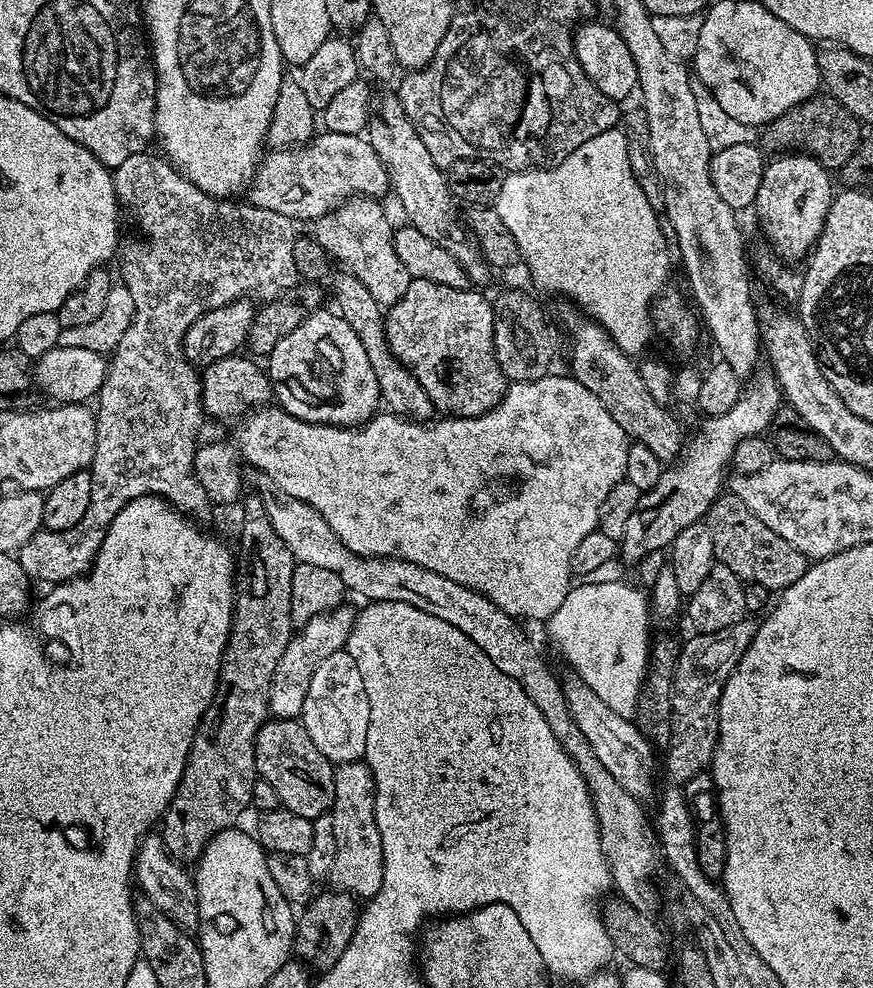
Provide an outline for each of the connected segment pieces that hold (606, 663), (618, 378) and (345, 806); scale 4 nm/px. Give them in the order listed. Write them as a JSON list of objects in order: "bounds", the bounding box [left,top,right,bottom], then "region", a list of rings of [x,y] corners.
[{"bounds":[546,580,650,718],"region":[[[600,580],[597,584],[580,582],[569,587],[566,598],[562,598],[562,606],[547,621],[546,627],[550,635],[556,639],[562,655],[568,659],[575,675],[584,684],[602,698],[602,702],[610,710],[625,718],[635,717],[636,703],[639,700],[640,687],[648,671],[650,641],[648,642],[648,624],[650,625],[650,600],[639,592],[639,587],[631,588],[628,584],[619,584],[616,580]]]},{"bounds":[560,303,682,462],"region":[[[561,303],[560,320],[568,327],[572,335],[572,368],[570,374],[602,406],[606,406],[614,422],[622,426],[622,430],[628,435],[629,441],[644,444],[647,449],[663,462],[672,462],[679,457],[682,447],[682,435],[680,436],[680,424],[667,412],[665,405],[655,400],[648,392],[646,383],[640,377],[637,361],[627,356],[616,345],[614,338],[595,320],[581,314],[571,303]]]},{"bounds":[328,762,384,898],"region":[[[363,762],[339,765],[335,769],[334,798],[330,811],[334,822],[334,866],[330,866],[328,880],[333,889],[346,892],[353,898],[371,898],[378,894],[382,886],[384,863],[382,862],[382,834],[378,834],[378,822],[374,814],[376,801],[376,783],[368,765]]]}]

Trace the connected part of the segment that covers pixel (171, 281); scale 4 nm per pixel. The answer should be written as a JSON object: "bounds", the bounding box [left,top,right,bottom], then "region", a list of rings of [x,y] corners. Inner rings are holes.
{"bounds":[18,150,301,586],"region":[[[145,150],[130,154],[126,162],[111,169],[120,207],[136,219],[144,235],[144,245],[137,250],[136,256],[128,256],[120,264],[120,276],[124,279],[121,280],[122,286],[134,302],[134,318],[107,361],[105,380],[98,393],[100,412],[98,408],[95,413],[96,445],[90,465],[90,510],[82,514],[78,526],[70,526],[70,530],[61,532],[38,531],[18,551],[22,570],[29,580],[41,580],[44,586],[67,584],[69,580],[85,575],[100,553],[110,522],[114,522],[118,510],[134,498],[162,496],[193,521],[205,522],[211,518],[214,505],[193,473],[200,440],[202,404],[198,397],[202,380],[196,365],[184,357],[184,335],[198,318],[202,318],[202,314],[218,310],[218,306],[245,297],[255,297],[260,302],[275,300],[283,292],[295,288],[301,279],[300,271],[294,266],[294,242],[298,232],[293,220],[274,214],[274,210],[255,208],[247,202],[236,204],[240,202],[207,196],[184,179],[167,159],[150,153]]]}

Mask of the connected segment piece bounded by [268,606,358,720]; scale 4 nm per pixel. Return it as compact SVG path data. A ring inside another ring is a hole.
M341 606L335 608L333 612L315 616L310 622L299 625L298 631L290 638L282 658L278 658L278 666L274 666L274 678L268 695L268 711L275 719L295 720L301 715L314 670L321 665L324 658L330 657L330 654L347 645L350 630L358 615L356 608L348 607Z

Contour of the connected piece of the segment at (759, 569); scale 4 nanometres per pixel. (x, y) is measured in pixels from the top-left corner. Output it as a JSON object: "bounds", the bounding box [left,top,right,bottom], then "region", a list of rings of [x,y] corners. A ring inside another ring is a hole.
{"bounds":[706,494,809,590],"region":[[[721,494],[710,506],[706,523],[713,543],[713,554],[719,563],[734,570],[737,578],[745,585],[758,583],[769,590],[789,588],[802,574],[808,572],[809,557],[804,556],[786,538],[778,538],[766,522],[754,515],[750,506],[742,498],[731,494]]]}

